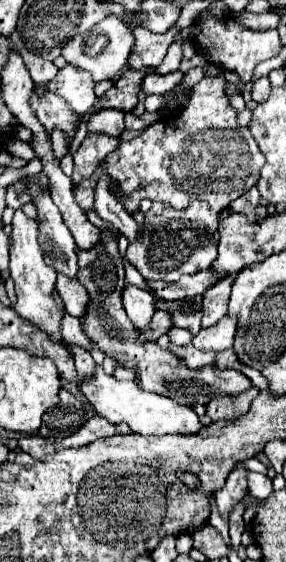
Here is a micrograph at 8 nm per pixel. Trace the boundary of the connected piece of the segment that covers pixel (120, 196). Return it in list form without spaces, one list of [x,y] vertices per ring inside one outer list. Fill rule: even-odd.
[[[223,74],[205,76],[199,84],[193,86],[191,100],[177,116],[147,126],[139,136],[131,140],[121,140],[119,146],[111,154],[107,154],[105,164],[107,164],[107,172],[111,174],[113,192],[117,200],[127,208],[129,214],[133,214],[139,208],[141,198],[163,200],[175,208],[183,208],[191,200],[205,200],[211,204],[215,212],[221,212],[233,200],[237,200],[241,194],[245,194],[251,186],[257,184],[259,170],[263,166],[263,154],[257,142],[253,140],[251,132],[237,124],[235,120],[237,112],[229,106],[225,86],[227,80]]]

